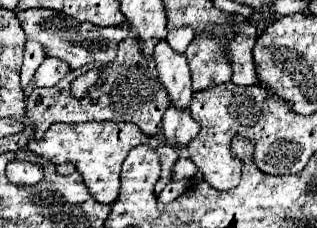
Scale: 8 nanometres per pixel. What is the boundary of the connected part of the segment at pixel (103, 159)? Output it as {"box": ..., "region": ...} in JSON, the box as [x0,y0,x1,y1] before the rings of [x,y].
{"box":[26,121,180,205],"region":[[[94,121],[94,123],[82,123],[82,125],[56,123],[56,125],[48,127],[48,131],[44,133],[42,139],[30,139],[26,147],[38,155],[48,157],[56,165],[72,163],[76,167],[76,171],[84,177],[84,183],[90,189],[92,197],[98,203],[110,205],[118,197],[118,191],[120,191],[122,161],[128,155],[128,151],[136,145],[150,145],[158,151],[160,161],[162,161],[162,173],[160,173],[160,181],[156,183],[156,193],[160,193],[166,187],[166,183],[172,181],[172,169],[180,157],[178,147],[168,145],[164,139],[160,139],[156,135],[152,135],[152,137],[144,135],[132,123],[114,123],[114,121]]]}

